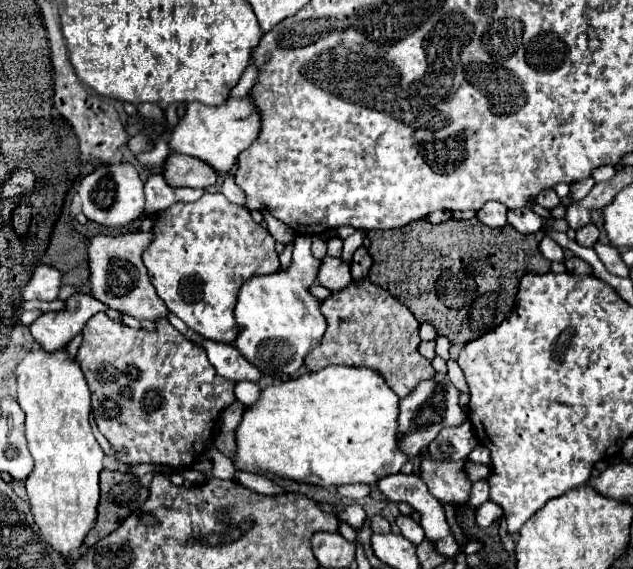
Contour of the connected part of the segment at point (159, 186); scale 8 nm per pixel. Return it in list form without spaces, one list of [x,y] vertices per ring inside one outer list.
[[[152,173],[148,181],[144,183],[144,195],[146,195],[146,213],[158,213],[170,207],[176,201],[190,203],[192,201],[192,189],[172,189],[166,185],[164,177],[158,173]]]

